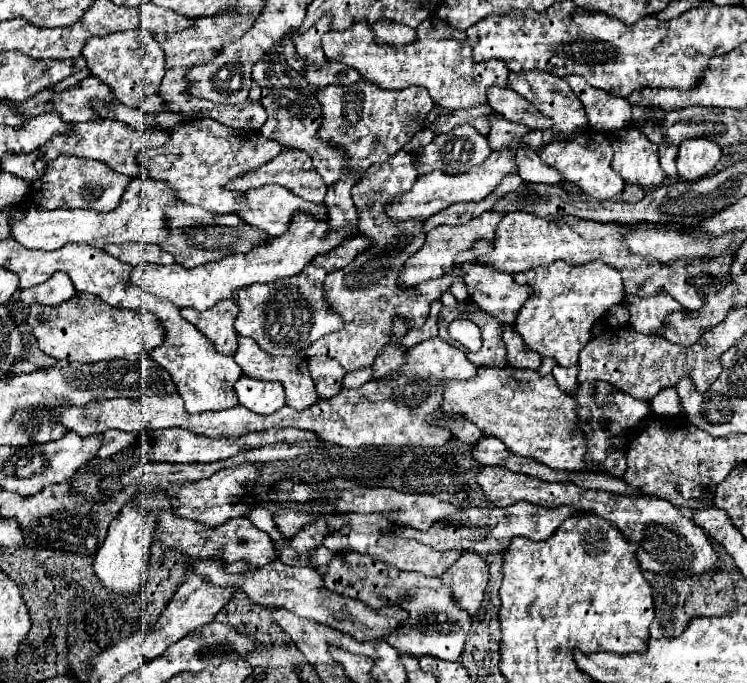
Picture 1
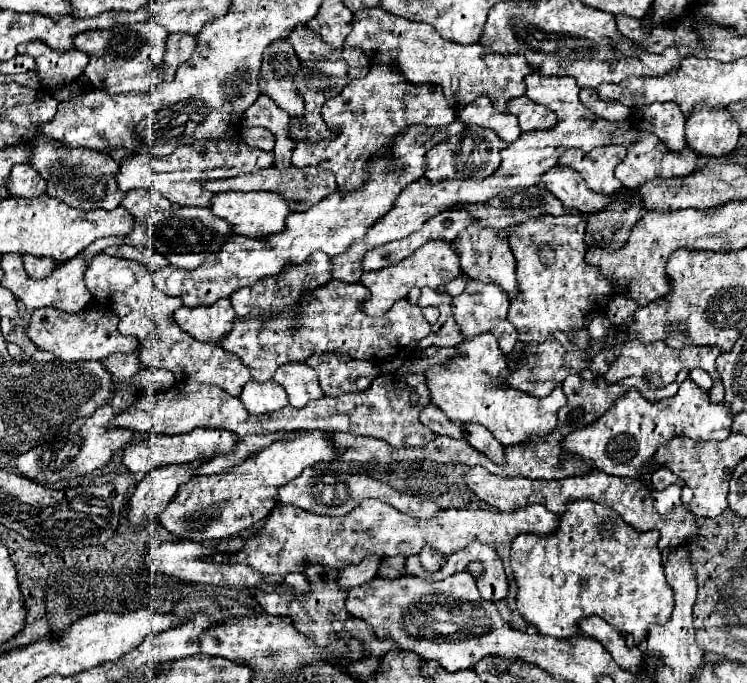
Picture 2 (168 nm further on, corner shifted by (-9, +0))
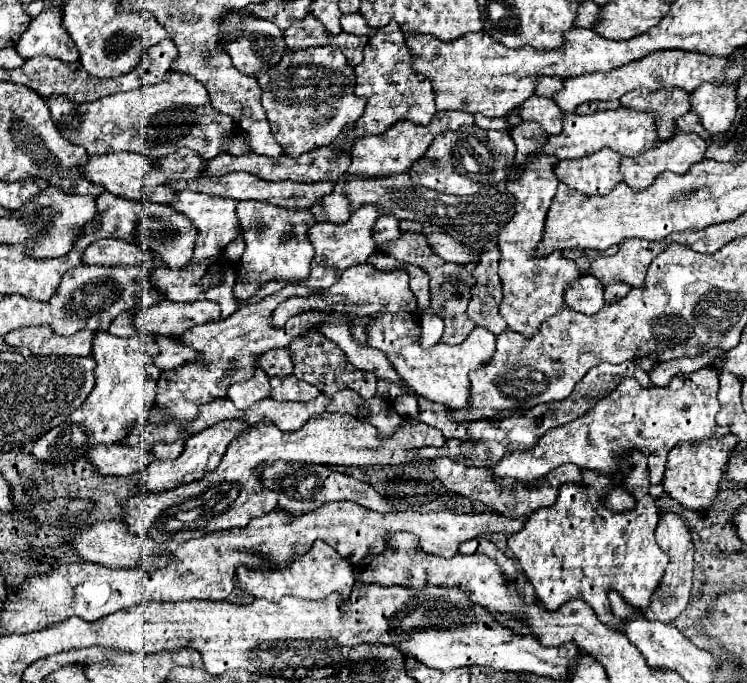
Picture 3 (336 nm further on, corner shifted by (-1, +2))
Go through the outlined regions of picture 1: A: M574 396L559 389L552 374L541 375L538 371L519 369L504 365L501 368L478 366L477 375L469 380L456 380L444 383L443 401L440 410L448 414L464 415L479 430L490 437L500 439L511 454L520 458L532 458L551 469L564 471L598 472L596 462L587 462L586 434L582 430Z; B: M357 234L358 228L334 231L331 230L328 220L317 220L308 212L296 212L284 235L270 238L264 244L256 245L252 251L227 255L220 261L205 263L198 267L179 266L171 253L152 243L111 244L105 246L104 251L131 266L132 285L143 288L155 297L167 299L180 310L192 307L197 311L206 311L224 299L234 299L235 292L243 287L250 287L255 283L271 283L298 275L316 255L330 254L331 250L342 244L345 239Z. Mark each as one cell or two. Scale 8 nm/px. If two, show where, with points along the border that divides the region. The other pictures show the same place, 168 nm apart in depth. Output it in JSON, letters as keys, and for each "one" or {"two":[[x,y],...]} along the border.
{"A":"one","B":{"two":[[174,263],[156,264],[146,261],[140,262],[132,268]]}}

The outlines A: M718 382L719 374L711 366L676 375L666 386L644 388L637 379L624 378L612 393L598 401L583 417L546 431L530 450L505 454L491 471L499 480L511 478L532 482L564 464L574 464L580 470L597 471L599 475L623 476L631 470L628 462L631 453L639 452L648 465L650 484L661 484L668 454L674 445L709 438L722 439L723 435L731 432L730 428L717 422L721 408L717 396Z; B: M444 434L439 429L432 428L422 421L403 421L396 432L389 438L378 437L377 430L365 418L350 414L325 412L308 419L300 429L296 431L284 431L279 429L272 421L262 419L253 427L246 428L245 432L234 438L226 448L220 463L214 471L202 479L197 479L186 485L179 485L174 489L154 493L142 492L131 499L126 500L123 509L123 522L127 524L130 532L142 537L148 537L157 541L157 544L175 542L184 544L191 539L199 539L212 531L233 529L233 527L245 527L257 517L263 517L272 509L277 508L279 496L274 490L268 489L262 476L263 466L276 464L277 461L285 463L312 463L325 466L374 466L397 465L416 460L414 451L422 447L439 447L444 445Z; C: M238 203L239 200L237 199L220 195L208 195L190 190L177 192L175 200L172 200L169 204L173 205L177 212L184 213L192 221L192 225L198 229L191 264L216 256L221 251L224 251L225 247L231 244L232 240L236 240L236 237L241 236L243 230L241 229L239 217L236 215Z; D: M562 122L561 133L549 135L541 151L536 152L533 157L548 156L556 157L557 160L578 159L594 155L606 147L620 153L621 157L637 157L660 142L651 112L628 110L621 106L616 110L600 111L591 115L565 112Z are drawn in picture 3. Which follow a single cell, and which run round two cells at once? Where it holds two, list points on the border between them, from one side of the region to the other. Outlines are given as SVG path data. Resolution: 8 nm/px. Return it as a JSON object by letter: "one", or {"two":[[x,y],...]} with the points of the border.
{"A":"one","B":"one","C":"one","D":"one"}

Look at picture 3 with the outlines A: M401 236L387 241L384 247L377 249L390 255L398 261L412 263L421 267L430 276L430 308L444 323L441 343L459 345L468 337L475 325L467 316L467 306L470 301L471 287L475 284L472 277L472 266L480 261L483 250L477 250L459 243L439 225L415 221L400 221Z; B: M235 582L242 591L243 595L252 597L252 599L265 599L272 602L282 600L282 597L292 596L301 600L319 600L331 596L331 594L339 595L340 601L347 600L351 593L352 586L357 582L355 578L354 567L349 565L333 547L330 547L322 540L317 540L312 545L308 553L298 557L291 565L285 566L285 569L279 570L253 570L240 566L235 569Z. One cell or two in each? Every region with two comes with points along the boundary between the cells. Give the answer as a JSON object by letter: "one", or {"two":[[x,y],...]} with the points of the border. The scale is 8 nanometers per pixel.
{"A":{"two":[[401,232],[404,230],[421,232],[429,246],[442,258],[447,261],[471,266]]},"B":"one"}

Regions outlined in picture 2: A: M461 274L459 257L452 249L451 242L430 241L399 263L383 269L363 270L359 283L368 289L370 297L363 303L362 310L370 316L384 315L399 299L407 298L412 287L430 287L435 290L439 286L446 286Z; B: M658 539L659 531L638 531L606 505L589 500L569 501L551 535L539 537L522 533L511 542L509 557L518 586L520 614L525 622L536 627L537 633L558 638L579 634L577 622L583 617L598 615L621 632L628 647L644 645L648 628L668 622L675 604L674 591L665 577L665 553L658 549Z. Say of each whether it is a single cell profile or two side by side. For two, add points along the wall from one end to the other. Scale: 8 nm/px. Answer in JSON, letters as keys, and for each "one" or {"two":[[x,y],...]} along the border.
{"A":"one","B":"one"}

